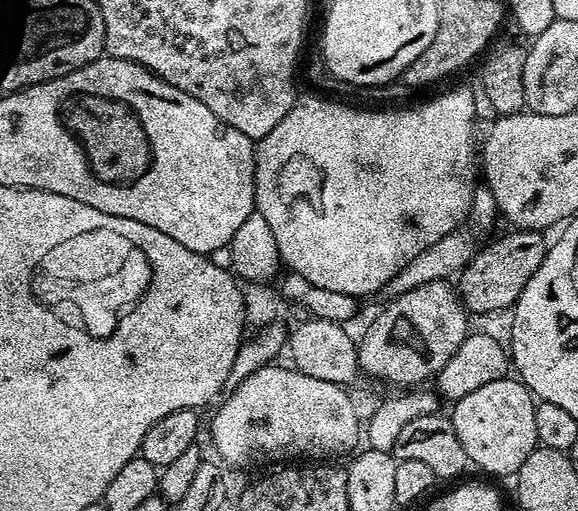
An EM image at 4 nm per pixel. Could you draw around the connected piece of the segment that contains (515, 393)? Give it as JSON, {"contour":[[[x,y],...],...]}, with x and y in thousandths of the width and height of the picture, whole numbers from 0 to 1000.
{"contour":[[[886,736],[855,744],[853,750],[839,751],[813,773],[789,783],[782,795],[784,802],[779,802],[779,816],[785,830],[785,845],[792,845],[792,861],[799,861],[799,877],[806,877],[811,906],[818,914],[832,912],[844,928],[889,932],[896,916],[903,916],[910,892],[917,892],[917,885],[931,871],[931,830],[926,828],[929,793],[929,781],[920,765]]]}

